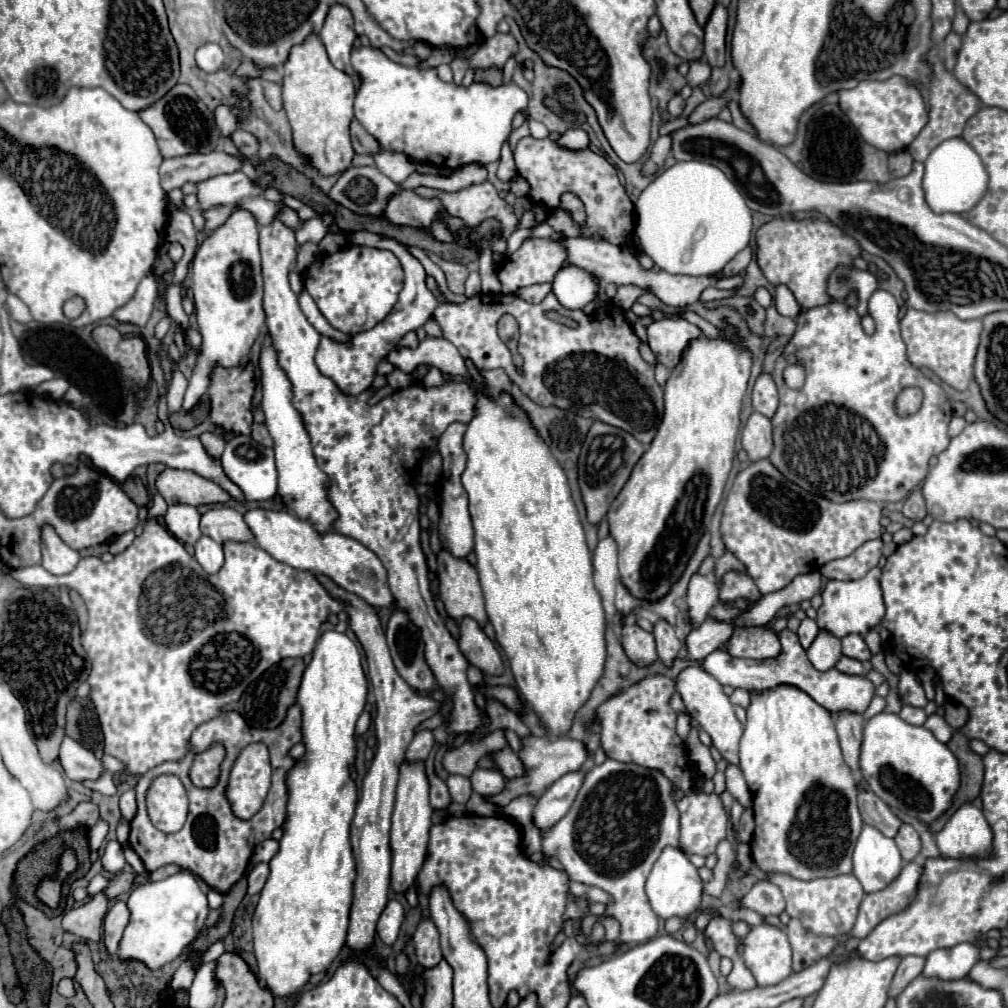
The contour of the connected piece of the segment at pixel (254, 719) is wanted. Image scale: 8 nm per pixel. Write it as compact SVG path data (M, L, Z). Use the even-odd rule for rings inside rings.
M286 658L278 664L274 664L256 682L252 682L248 686L248 690L242 694L240 702L236 704L236 710L254 728L276 728L276 726L280 726L286 718L288 708L296 702L296 694L298 694L304 670L306 670L306 664L302 658Z

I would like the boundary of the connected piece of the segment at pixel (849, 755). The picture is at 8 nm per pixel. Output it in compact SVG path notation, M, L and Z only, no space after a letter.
M844 712L844 714L836 714L834 722L836 722L836 732L840 738L840 746L842 746L842 754L844 754L844 762L848 764L848 768L858 774L860 772L860 748L862 748L862 714L852 714L852 712Z

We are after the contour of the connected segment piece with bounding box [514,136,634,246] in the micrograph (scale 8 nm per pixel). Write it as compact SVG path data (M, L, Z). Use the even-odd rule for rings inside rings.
M528 136L518 142L514 150L514 160L518 174L530 184L528 198L534 204L542 204L546 208L560 208L560 196L566 192L572 192L582 200L586 222L578 224L580 236L600 236L602 240L620 246L634 230L634 204L630 202L624 186L618 180L616 168L606 158L594 154L592 150L564 150L556 146L556 142L552 142L550 138L536 140Z

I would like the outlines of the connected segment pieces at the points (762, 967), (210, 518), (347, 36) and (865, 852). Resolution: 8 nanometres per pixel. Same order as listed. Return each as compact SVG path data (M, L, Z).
M762 924L744 940L744 962L758 986L774 986L792 974L792 950L784 928Z
M228 506L214 508L202 516L200 522L202 534L210 536L218 544L224 542L252 542L252 532L244 522L244 516Z
M336 4L330 8L324 28L320 32L320 40L328 52L328 58L334 64L334 68L352 74L350 54L352 54L352 44L356 40L356 32L354 32L352 14L346 6Z
M864 824L854 850L854 870L852 874L864 886L864 892L884 890L902 870L902 858L892 838L886 838L876 828Z

